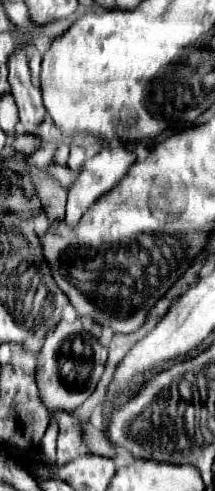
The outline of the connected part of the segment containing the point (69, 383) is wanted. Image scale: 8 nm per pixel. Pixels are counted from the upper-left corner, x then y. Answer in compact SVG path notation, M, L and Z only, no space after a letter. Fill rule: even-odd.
M62 320L54 328L54 332L46 336L34 370L40 402L46 406L46 410L50 414L56 414L56 412L74 412L78 406L82 406L94 392L100 380L98 370L104 368L106 358L108 350L100 346L90 334L86 334L80 322Z

